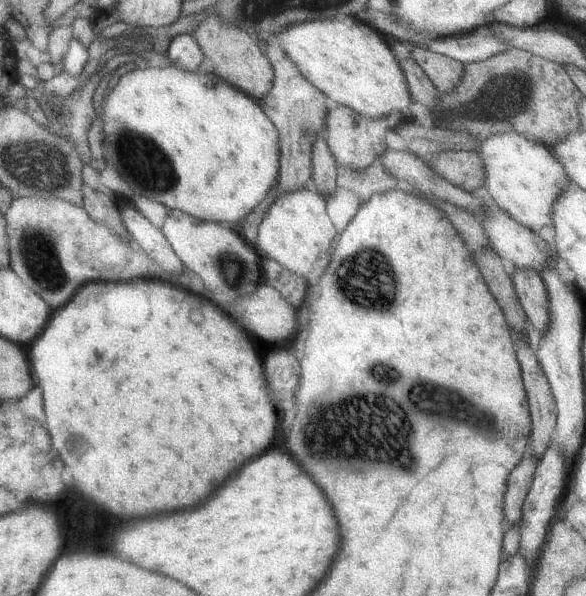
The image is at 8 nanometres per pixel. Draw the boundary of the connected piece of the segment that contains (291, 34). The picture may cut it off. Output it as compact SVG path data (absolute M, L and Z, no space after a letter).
M322 19L298 23L286 27L276 35L276 39L286 53L286 59L300 69L302 77L338 105L350 107L354 113L370 121L378 121L396 111L404 123L414 121L410 109L412 95L408 91L402 67L388 45L388 39L362 19Z

